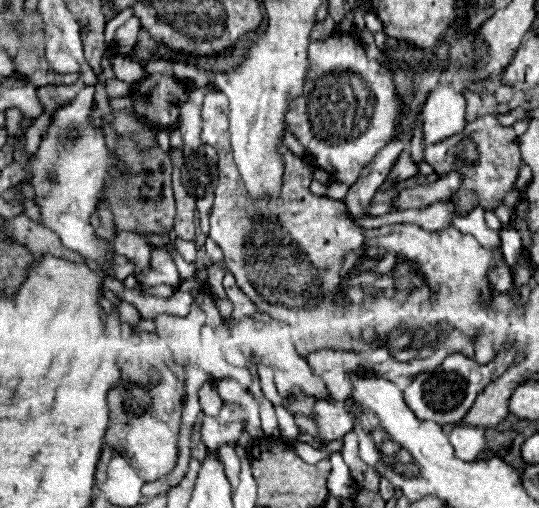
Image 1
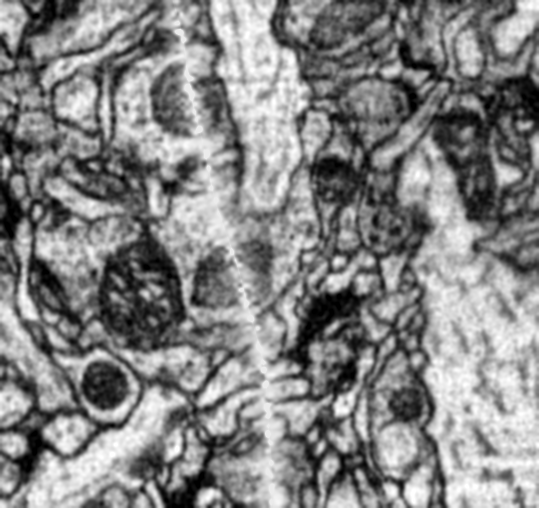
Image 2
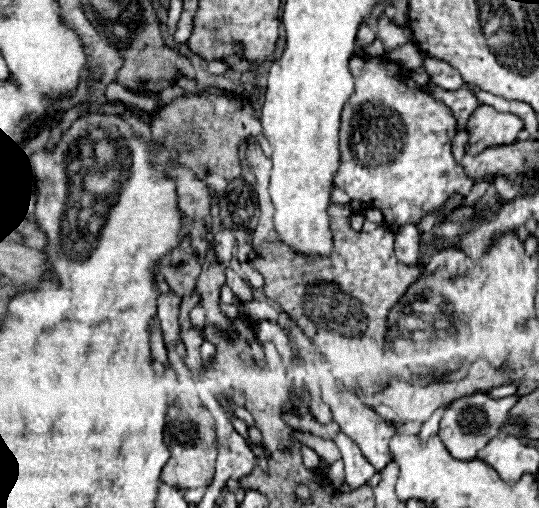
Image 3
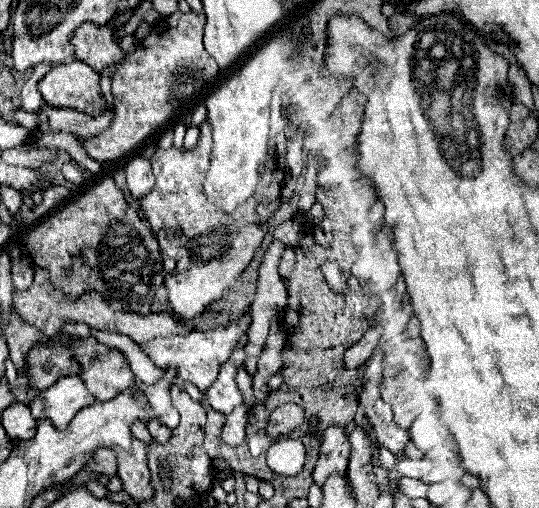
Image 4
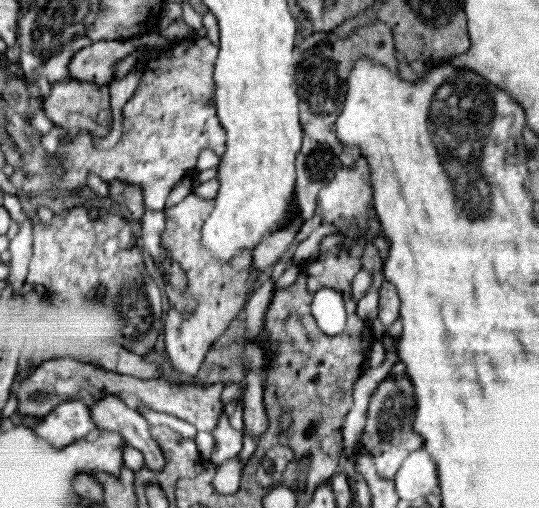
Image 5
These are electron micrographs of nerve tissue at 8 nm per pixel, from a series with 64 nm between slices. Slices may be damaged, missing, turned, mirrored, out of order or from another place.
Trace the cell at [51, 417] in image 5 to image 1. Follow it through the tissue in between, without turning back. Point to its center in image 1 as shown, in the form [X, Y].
[471, 440]

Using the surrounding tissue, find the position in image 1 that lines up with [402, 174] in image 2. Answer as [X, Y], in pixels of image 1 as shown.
[131, 169]

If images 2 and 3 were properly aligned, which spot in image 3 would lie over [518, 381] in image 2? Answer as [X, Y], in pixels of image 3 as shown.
[68, 416]

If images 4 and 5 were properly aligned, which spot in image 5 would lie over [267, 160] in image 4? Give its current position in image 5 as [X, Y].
[281, 205]

